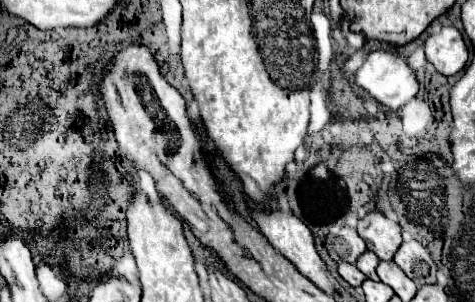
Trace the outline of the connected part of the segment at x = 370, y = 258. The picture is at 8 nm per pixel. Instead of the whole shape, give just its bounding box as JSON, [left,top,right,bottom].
[355,250,379,280]

